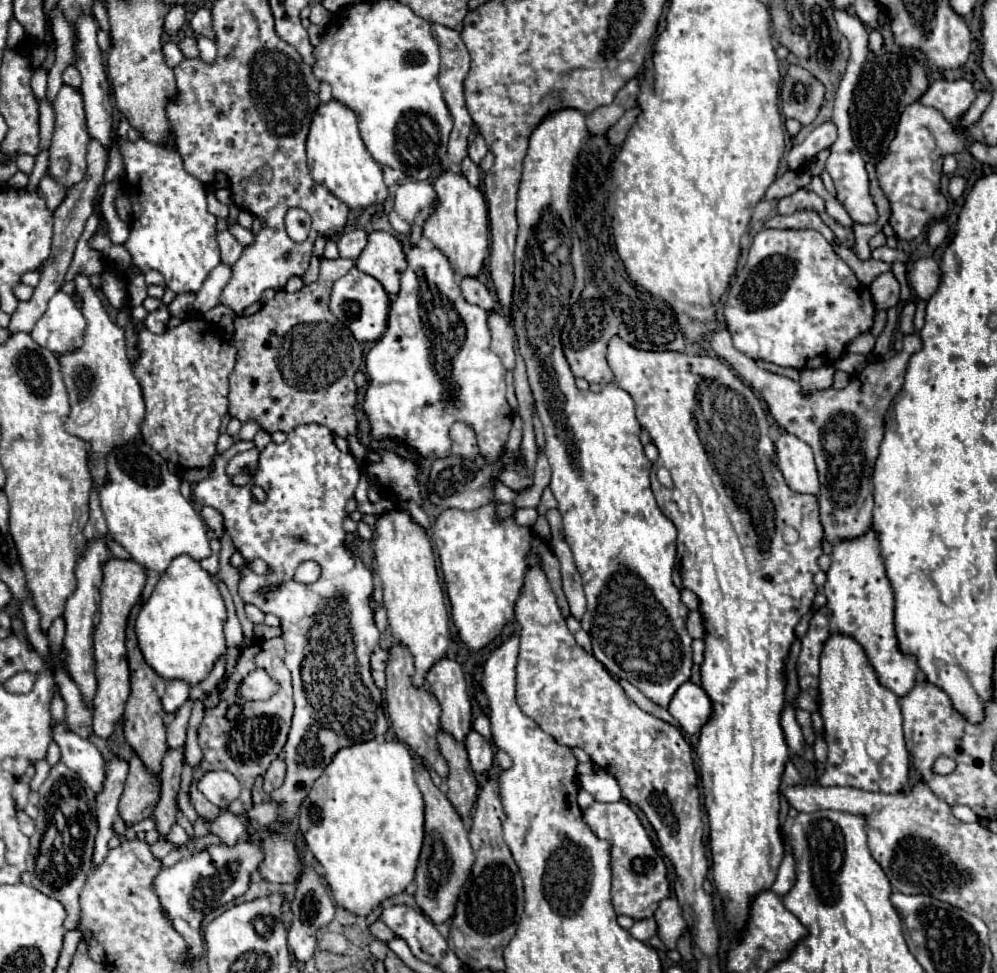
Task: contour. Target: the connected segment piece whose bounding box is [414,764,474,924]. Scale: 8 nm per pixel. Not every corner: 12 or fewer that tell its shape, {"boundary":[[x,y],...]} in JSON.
{"boundary":[[424,764],[416,782],[426,838],[416,868],[418,908],[454,916],[470,876],[468,832]]}

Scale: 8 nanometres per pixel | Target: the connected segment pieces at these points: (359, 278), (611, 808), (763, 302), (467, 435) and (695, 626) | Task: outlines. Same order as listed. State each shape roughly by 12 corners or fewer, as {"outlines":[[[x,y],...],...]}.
{"outlines":[[[352,268],[334,282],[330,310],[358,342],[386,330],[390,298]],[[626,800],[584,820],[612,842],[612,904],[636,920],[670,896],[666,864]],[[764,228],[724,320],[746,356],[816,370],[872,328],[820,232]],[[466,422],[450,428],[452,454],[474,460],[478,446]],[[698,610],[688,616],[692,638],[704,638],[704,618]]]}

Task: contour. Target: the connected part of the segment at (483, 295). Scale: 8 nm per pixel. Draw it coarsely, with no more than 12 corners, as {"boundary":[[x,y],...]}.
{"boundary":[[462,278],[460,288],[470,304],[494,308],[488,288],[476,278]]}

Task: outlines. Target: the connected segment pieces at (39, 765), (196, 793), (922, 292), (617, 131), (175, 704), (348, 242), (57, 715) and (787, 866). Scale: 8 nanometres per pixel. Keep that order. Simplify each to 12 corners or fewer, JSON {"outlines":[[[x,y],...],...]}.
{"outlines":[[[46,758],[36,762],[30,788],[38,790],[40,784],[46,780],[50,772],[50,764]],[[192,782],[192,804],[198,816],[212,820],[220,808],[208,802]],[[916,260],[908,268],[916,296],[928,300],[938,290],[940,262]],[[638,108],[626,110],[624,116],[608,130],[612,146],[624,142],[632,128]],[[170,680],[162,706],[176,712],[188,698],[190,686],[182,680]],[[352,230],[338,238],[340,256],[356,260],[368,232]],[[56,688],[52,700],[52,726],[64,720],[66,706]],[[784,854],[770,890],[784,896],[794,886],[796,862]]]}

